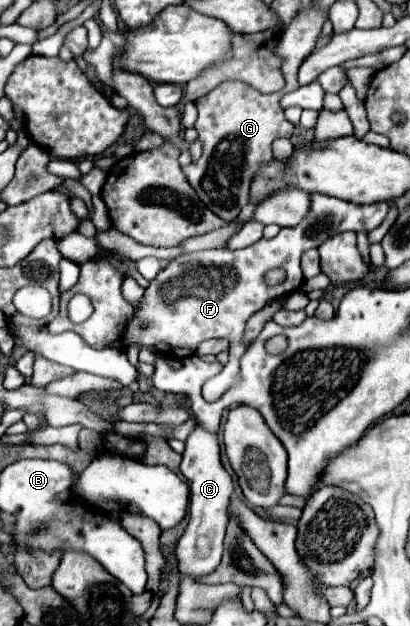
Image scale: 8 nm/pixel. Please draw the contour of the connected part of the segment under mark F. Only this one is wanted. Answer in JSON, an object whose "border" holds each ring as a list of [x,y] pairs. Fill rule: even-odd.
{"border":[[[325,194],[311,196],[311,210],[301,220],[299,226],[281,228],[275,238],[261,238],[249,248],[231,252],[227,248],[201,250],[177,256],[171,260],[155,280],[149,282],[139,304],[127,302],[121,294],[121,272],[109,262],[107,256],[97,256],[81,266],[81,276],[77,284],[61,294],[61,312],[47,326],[49,332],[77,332],[91,348],[103,346],[121,346],[129,348],[137,344],[139,348],[157,348],[167,358],[187,358],[197,352],[197,346],[203,340],[225,338],[229,340],[229,359],[223,370],[203,386],[203,398],[215,402],[229,386],[239,380],[240,359],[247,348],[245,344],[245,324],[259,312],[269,300],[295,292],[303,284],[303,274],[299,268],[299,258],[305,250],[319,248],[327,238],[339,232],[371,232],[377,228],[389,210],[389,202],[373,204],[353,204]],[[269,270],[285,270],[283,284],[269,286],[265,284],[265,274]],[[73,294],[85,294],[93,302],[93,314],[83,324],[71,324],[67,318],[67,300]],[[181,348],[181,350],[173,350]]]}

